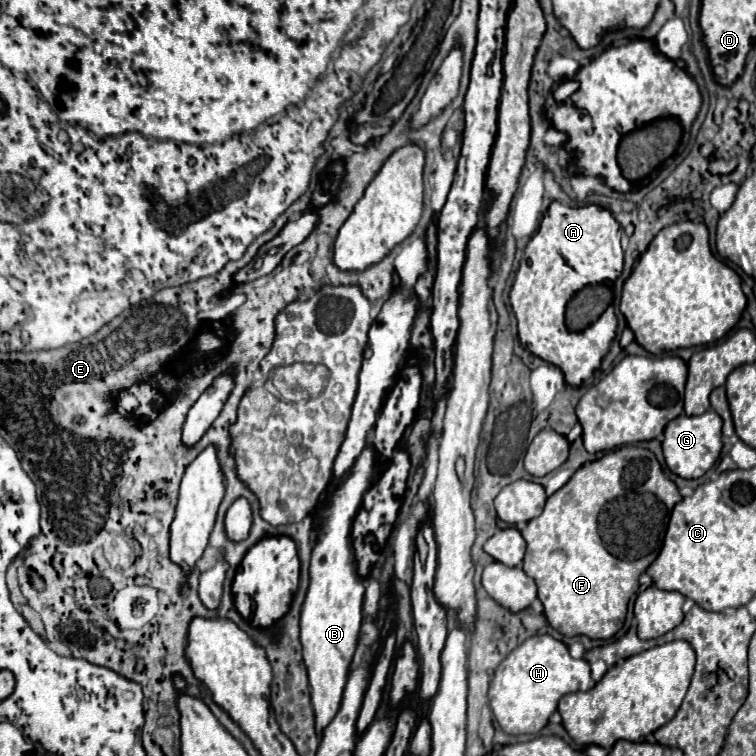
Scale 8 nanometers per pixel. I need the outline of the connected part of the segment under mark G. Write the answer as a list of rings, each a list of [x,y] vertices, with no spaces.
[[[708,410],[700,416],[684,416],[680,414],[676,420],[668,422],[664,430],[664,458],[670,472],[680,478],[700,478],[712,464],[718,460],[722,450],[722,420],[714,410]]]

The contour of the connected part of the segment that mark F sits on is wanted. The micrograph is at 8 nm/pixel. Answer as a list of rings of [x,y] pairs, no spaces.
[[[622,446],[578,468],[570,482],[546,500],[544,512],[522,528],[522,538],[526,540],[522,570],[536,582],[538,598],[550,626],[568,638],[612,638],[624,624],[626,608],[638,590],[640,574],[654,562],[662,548],[670,512],[680,500],[676,484],[666,478],[656,456],[646,448]]]

